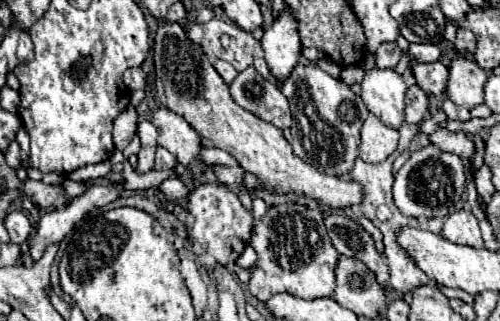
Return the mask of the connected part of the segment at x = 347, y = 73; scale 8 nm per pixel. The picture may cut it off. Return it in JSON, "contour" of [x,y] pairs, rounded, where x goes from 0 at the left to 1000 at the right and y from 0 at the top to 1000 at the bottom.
{"contour":[[[720,206],[684,212],[680,243],[694,265],[720,262],[726,249],[730,221]]]}

